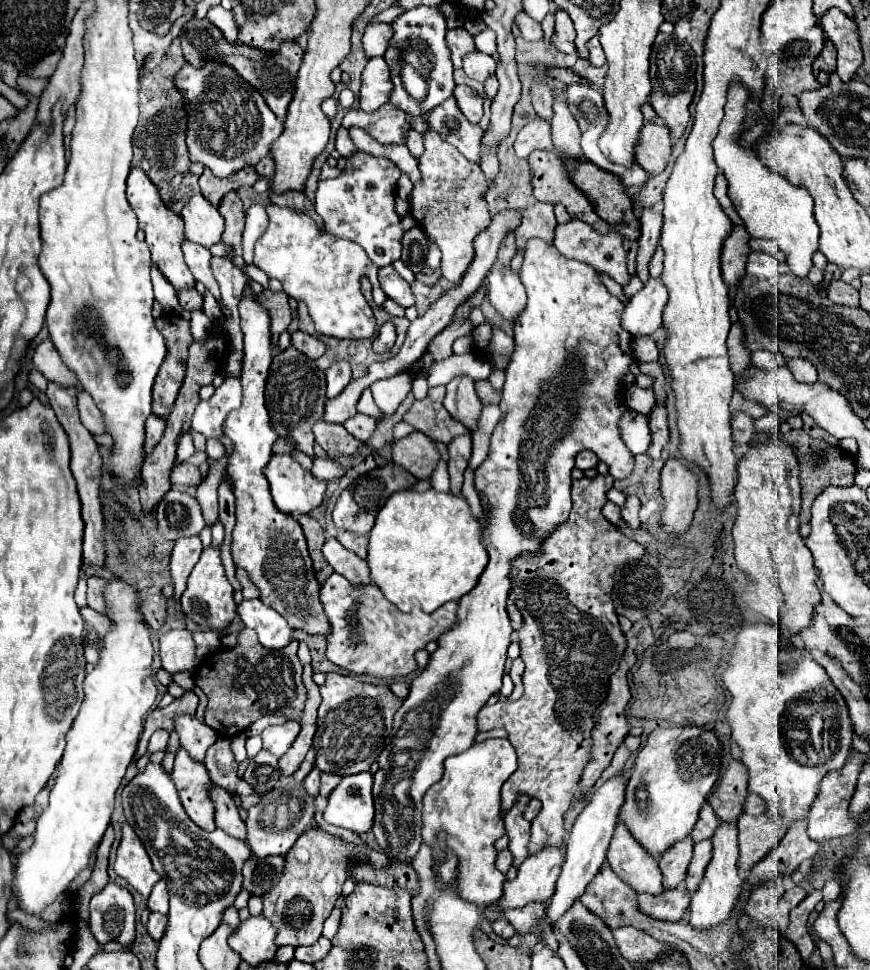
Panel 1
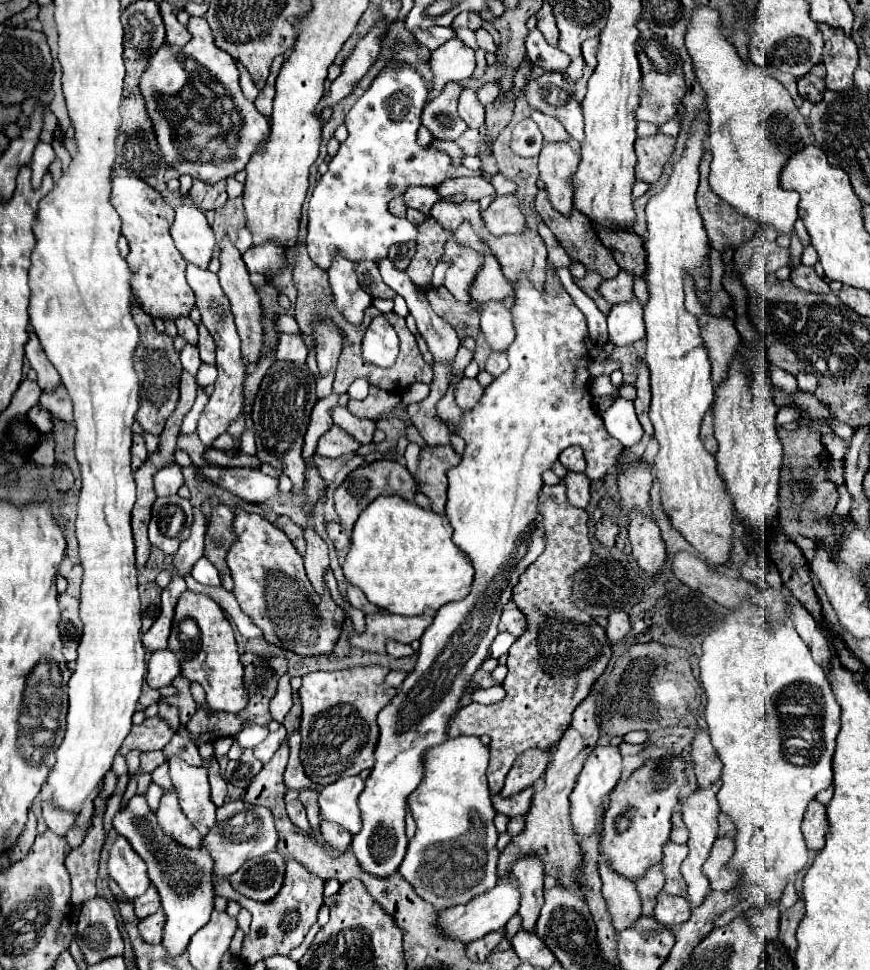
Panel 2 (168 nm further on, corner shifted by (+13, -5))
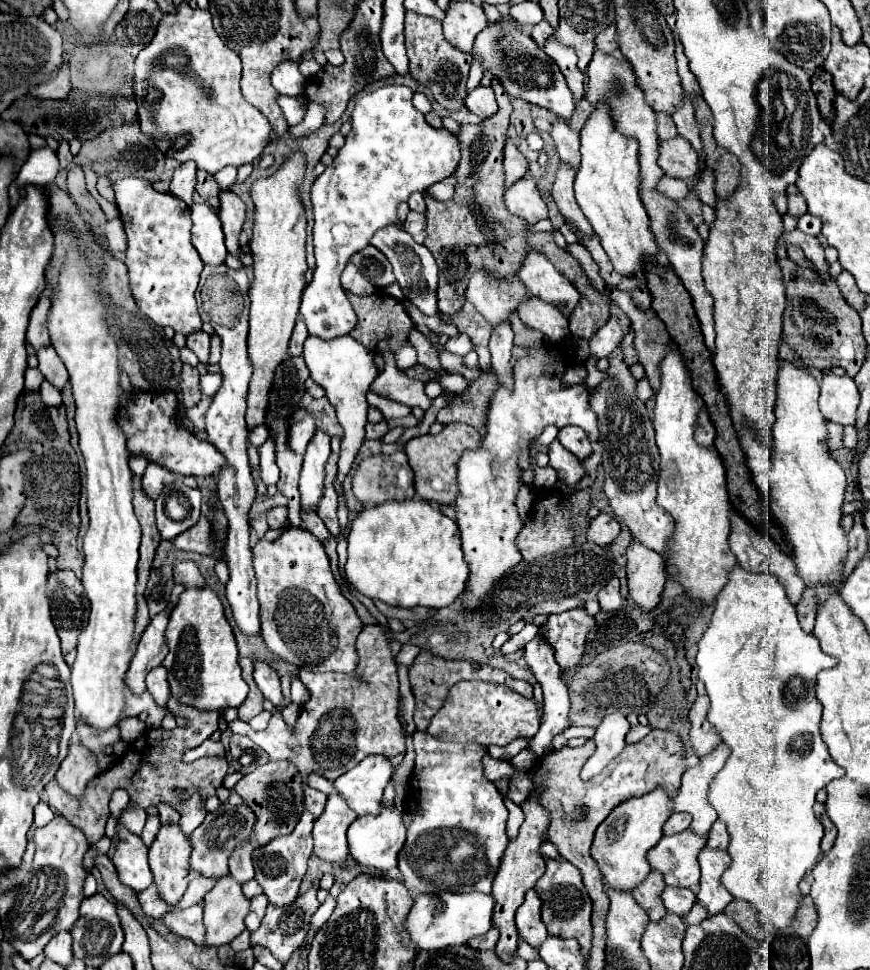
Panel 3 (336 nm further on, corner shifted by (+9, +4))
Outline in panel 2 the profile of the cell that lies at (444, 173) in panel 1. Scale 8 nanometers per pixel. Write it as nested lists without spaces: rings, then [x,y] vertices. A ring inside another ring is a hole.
[[[449,239],[449,243],[445,245],[445,255],[443,259],[451,261],[451,267],[445,275],[445,287],[449,289],[449,293],[459,299],[461,303],[473,307],[473,299],[469,297],[469,287],[475,281],[477,273],[483,267],[483,257],[475,251],[471,251],[469,247],[461,247],[455,243],[455,239]]]

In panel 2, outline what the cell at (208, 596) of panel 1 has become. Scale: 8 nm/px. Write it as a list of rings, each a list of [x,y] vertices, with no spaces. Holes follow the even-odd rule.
[[[185,591],[179,597],[179,603],[175,607],[175,617],[173,617],[173,629],[169,635],[169,649],[179,659],[179,665],[181,665],[179,675],[191,683],[199,683],[205,689],[207,705],[213,711],[239,713],[247,707],[249,695],[243,685],[243,667],[239,663],[233,629],[225,617],[223,609],[213,599],[209,599],[205,595],[191,593],[191,591]],[[185,619],[193,619],[197,623],[197,627],[199,627],[197,637],[187,637],[185,633],[179,631],[179,625]]]

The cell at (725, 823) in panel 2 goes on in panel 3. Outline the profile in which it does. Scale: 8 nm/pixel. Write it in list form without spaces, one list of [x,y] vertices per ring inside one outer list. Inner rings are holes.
[[[719,820],[711,826],[709,838],[707,838],[707,846],[709,848],[721,848],[721,850],[725,850],[729,846],[729,834],[725,830],[725,824],[721,824]]]

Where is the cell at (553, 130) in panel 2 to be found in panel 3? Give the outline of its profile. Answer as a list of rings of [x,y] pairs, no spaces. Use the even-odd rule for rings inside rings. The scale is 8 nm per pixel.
[[[555,120],[551,136],[555,140],[557,154],[561,156],[561,160],[569,162],[573,168],[577,168],[579,162],[581,162],[581,154],[579,154],[579,132],[575,132],[563,120]]]

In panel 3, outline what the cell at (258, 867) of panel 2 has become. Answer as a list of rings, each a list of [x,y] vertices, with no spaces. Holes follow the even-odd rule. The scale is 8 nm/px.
[[[303,810],[291,836],[277,838],[265,846],[255,846],[255,850],[251,854],[251,860],[255,866],[255,880],[263,888],[269,902],[275,906],[285,906],[285,904],[293,902],[299,894],[299,886],[301,886],[303,874],[307,870],[307,858],[313,852],[313,838],[311,838],[313,822],[315,822],[315,816],[309,810]]]

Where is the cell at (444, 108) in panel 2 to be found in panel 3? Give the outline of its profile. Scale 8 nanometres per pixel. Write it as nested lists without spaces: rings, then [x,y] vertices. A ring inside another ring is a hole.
[[[407,12],[405,14],[405,44],[407,44],[407,56],[409,56],[409,72],[417,72],[419,80],[431,90],[433,98],[451,112],[457,112],[463,108],[463,100],[467,94],[467,74],[471,66],[471,56],[455,50],[441,32],[441,22]]]

